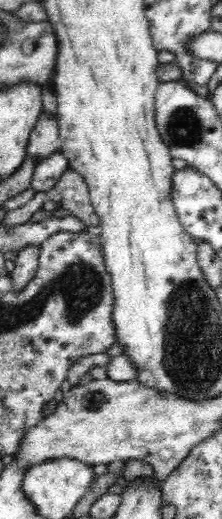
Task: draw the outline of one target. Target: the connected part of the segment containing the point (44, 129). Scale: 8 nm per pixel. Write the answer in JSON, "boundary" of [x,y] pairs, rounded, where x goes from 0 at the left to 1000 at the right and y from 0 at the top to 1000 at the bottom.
{"boundary":[[[189,216],[135,258],[117,299],[122,308],[203,308],[275,291],[279,272],[266,264],[252,225]]]}

